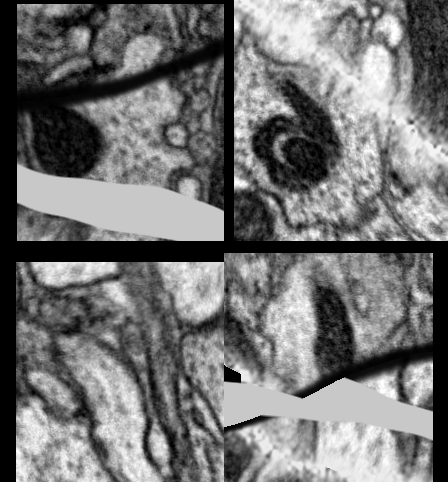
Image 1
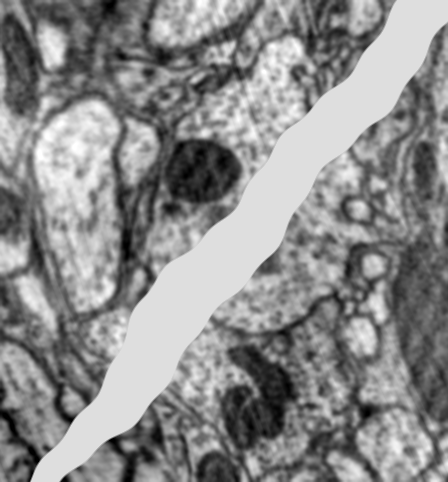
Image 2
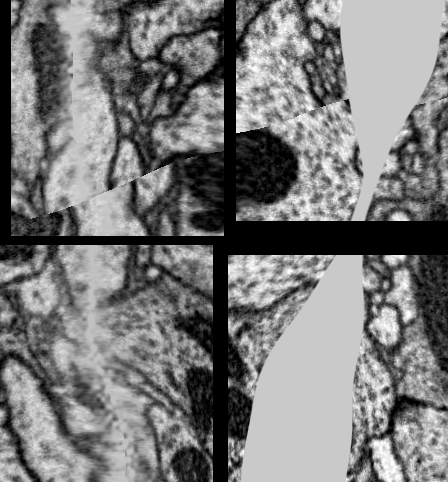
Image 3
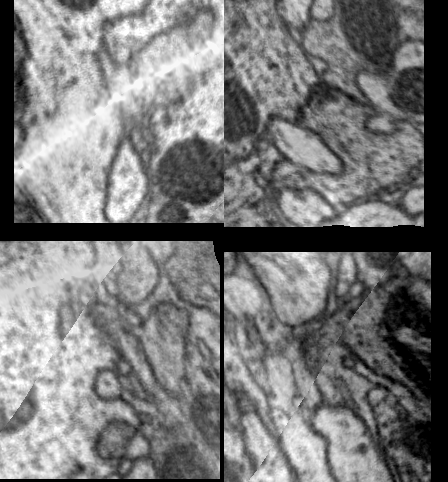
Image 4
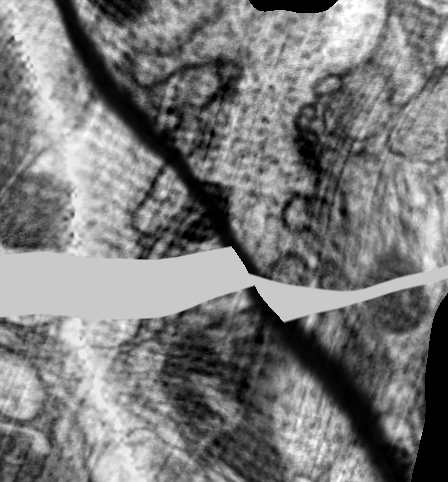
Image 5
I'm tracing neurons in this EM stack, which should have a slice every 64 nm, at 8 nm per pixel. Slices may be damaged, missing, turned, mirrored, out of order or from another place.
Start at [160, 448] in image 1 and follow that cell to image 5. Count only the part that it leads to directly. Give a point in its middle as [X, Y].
[94, 433]

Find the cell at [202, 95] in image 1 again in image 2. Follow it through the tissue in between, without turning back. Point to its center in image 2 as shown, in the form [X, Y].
[379, 182]

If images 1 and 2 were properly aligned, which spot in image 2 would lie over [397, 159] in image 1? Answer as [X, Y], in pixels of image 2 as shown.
[368, 396]

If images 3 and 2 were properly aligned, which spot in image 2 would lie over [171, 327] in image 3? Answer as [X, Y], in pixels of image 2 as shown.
[204, 354]

